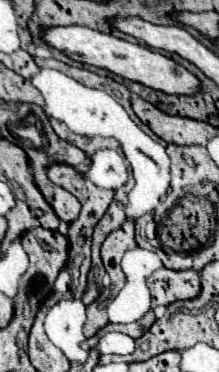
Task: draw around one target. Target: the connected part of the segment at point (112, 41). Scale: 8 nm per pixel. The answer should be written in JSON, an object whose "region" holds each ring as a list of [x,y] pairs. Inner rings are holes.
{"region":[[[58,26],[58,28],[48,28],[44,34],[44,40],[54,48],[58,48],[60,52],[64,52],[66,56],[70,56],[72,60],[110,70],[126,80],[144,84],[148,88],[154,88],[166,94],[184,94],[184,96],[200,92],[200,80],[184,66],[176,64],[172,58],[160,52],[154,52],[150,48],[144,48],[140,44],[130,44],[112,34],[102,34],[86,26]]]}

